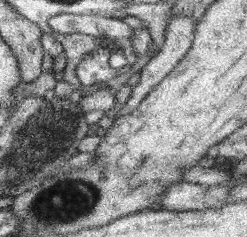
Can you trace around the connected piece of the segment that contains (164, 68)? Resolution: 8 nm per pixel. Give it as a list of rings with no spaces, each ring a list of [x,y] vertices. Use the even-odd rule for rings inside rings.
[[[182,16],[169,19],[163,45],[157,55],[141,69],[139,83],[132,88],[122,108],[118,108],[117,116],[136,110],[147,94],[150,94],[151,90],[179,64],[191,47],[196,24],[197,20]]]

